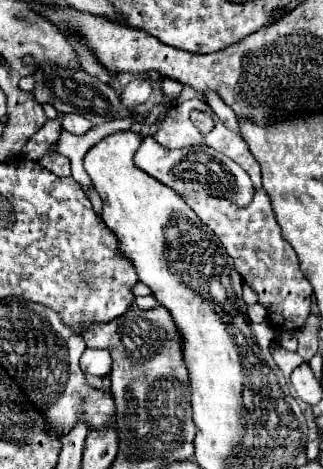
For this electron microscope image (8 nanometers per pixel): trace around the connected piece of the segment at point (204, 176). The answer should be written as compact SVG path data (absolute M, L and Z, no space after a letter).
M144 138L134 162L138 168L154 176L156 180L164 182L178 194L190 194L198 190L206 190L208 194L216 194L220 198L230 200L236 206L248 206L252 202L252 180L248 178L248 172L244 172L236 162L228 160L224 154L208 148L208 146L190 146L180 150L168 150L160 146L154 138Z

